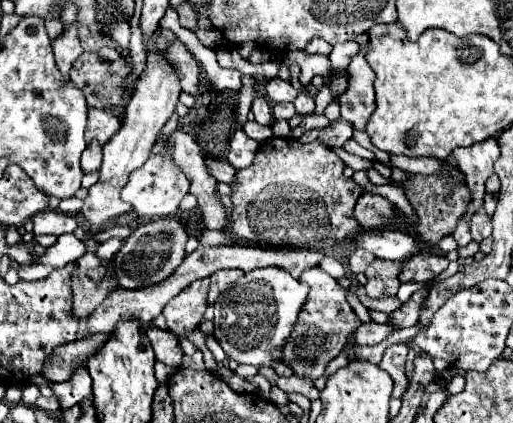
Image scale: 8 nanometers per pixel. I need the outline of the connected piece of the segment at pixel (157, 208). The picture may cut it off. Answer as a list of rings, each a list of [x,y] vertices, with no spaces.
[[[151,153],[145,165],[129,175],[127,185],[121,191],[121,197],[133,207],[133,211],[139,217],[167,217],[177,213],[179,203],[187,191],[189,191],[189,181],[183,175],[183,171],[177,165],[171,165],[167,157],[157,157],[155,153]]]

